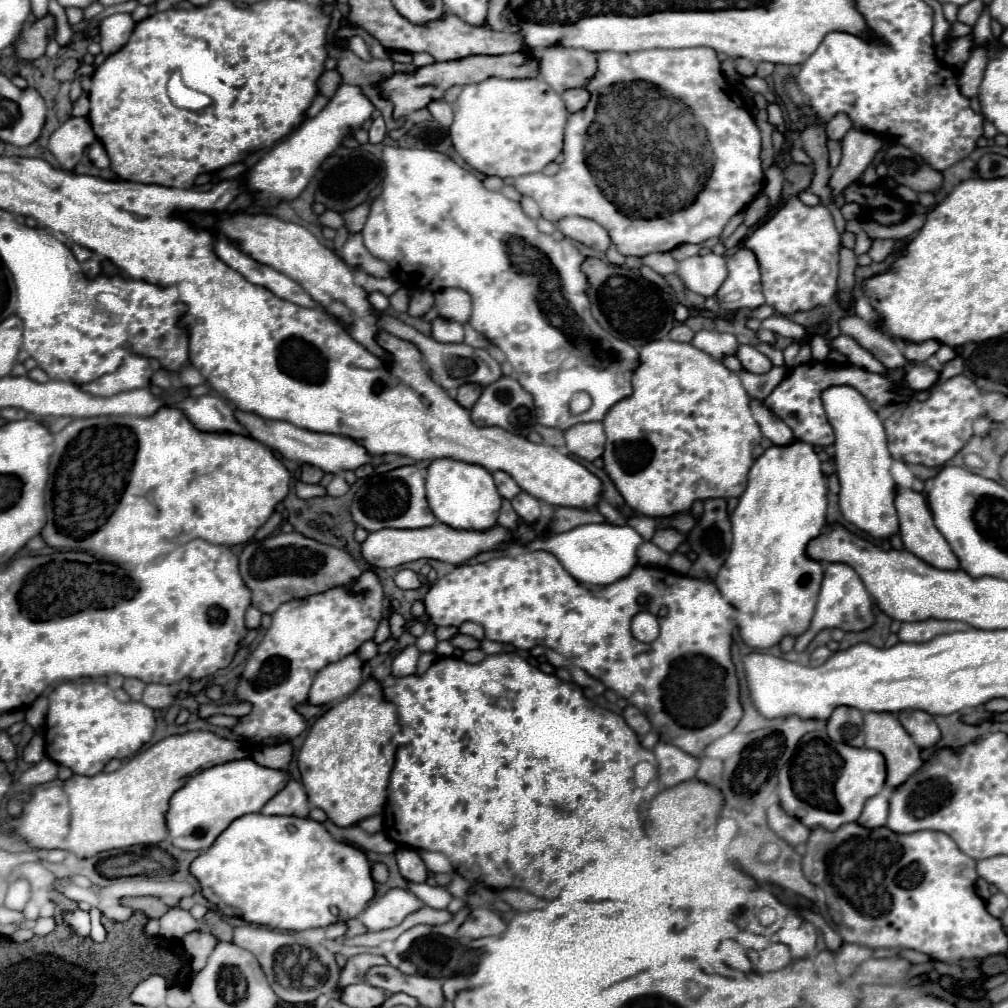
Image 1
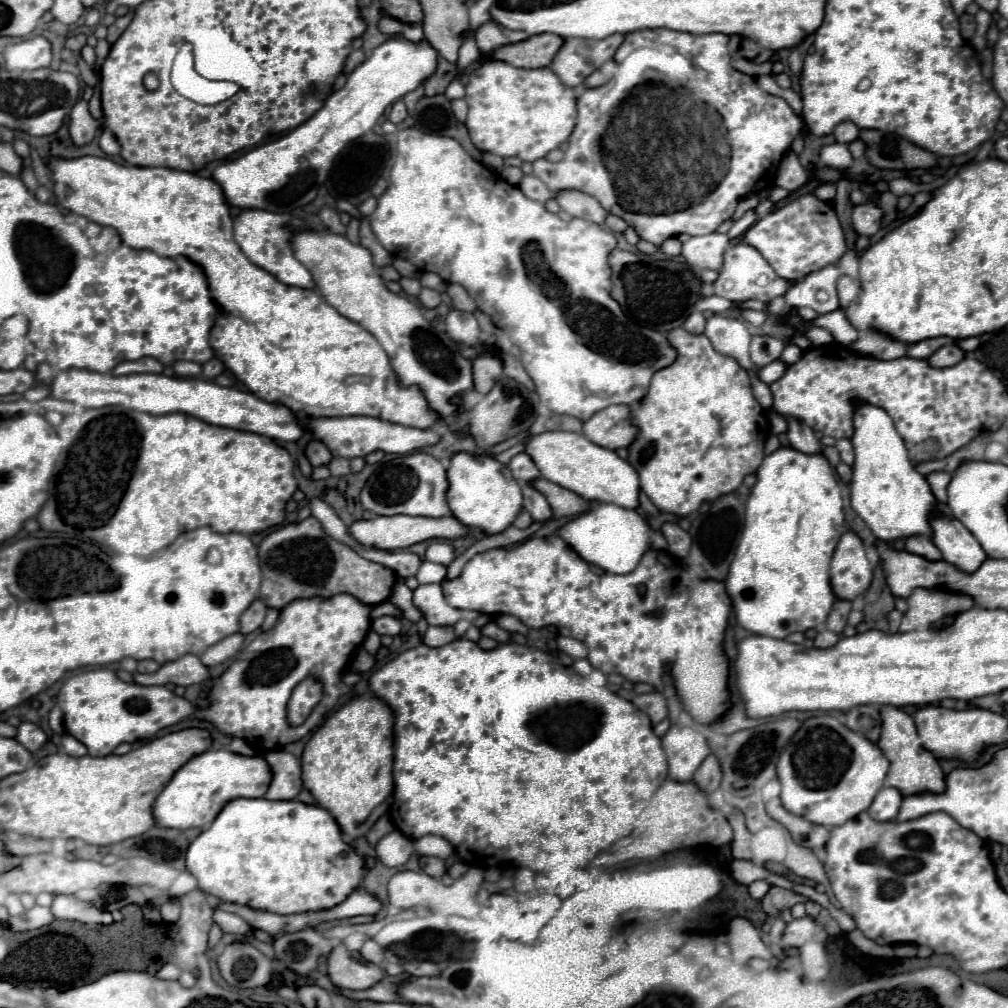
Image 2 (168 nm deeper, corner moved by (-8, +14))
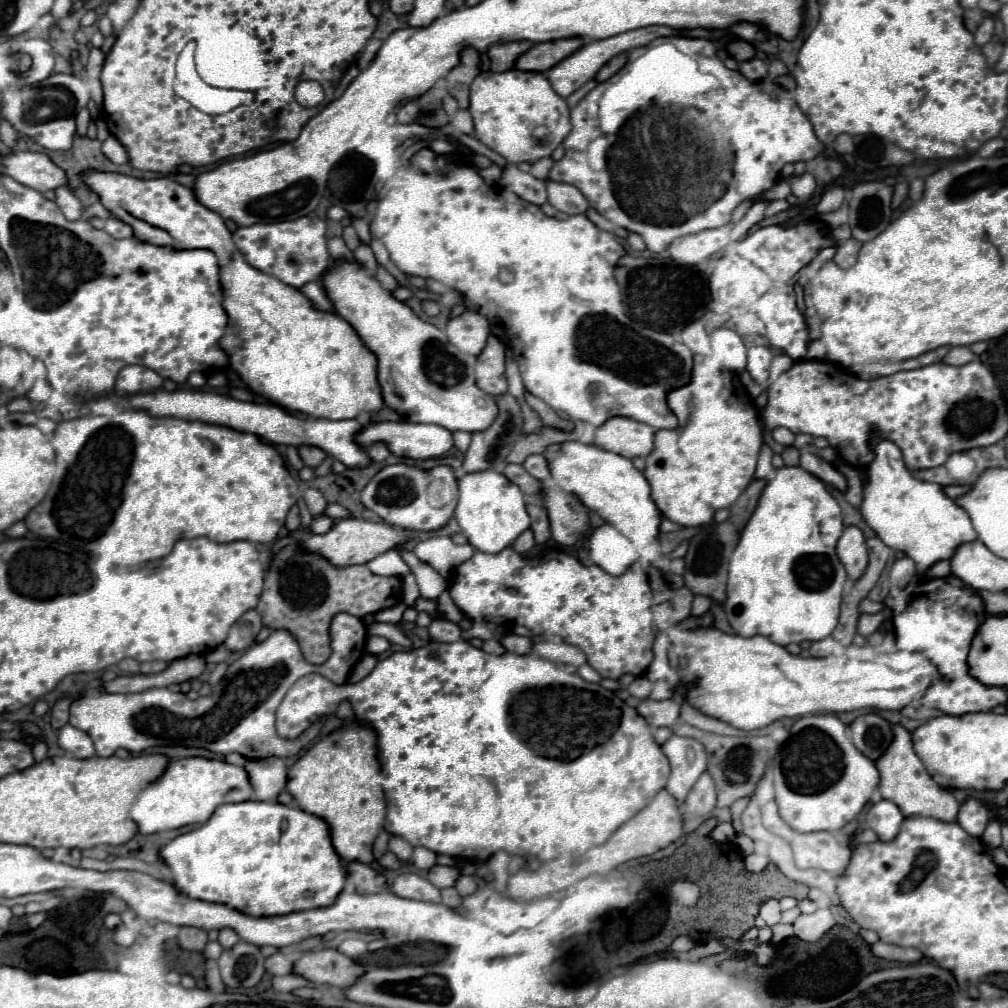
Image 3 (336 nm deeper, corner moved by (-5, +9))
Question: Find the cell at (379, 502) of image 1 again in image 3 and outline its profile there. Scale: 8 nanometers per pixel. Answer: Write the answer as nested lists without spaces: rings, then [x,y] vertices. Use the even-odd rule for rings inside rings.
[[[389,465],[365,485],[361,503],[393,527],[405,531],[437,531],[453,517],[457,497],[457,475],[449,465],[437,465],[429,471],[409,465]]]

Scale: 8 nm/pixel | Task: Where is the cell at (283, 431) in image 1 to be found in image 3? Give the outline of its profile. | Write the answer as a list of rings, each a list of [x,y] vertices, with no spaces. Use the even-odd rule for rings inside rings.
[[[369,423],[359,435],[359,443],[369,447],[385,441],[391,453],[407,459],[437,459],[453,447],[453,433],[439,425],[417,423]]]

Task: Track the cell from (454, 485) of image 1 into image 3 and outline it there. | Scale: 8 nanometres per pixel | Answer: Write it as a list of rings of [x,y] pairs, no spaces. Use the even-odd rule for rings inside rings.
[[[481,471],[459,477],[459,503],[455,519],[465,533],[469,545],[483,553],[501,553],[523,531],[529,529],[529,515],[525,509],[525,495],[505,475],[497,471]]]

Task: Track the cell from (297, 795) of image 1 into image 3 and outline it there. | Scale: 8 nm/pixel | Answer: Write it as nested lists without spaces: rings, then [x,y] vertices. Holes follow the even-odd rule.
[[[279,757],[247,761],[245,771],[249,775],[255,801],[271,801],[285,789],[287,765]]]

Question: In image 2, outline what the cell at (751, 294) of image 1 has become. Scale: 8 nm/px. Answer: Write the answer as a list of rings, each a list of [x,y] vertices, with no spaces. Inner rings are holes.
[[[738,242],[726,250],[724,266],[720,270],[718,280],[714,282],[714,294],[728,298],[732,302],[744,302],[744,300],[752,300],[752,298],[760,300],[760,302],[768,302],[776,296],[782,296],[788,288],[790,288],[790,284],[786,280],[778,278],[772,270],[772,266],[762,258],[762,254],[746,242]]]

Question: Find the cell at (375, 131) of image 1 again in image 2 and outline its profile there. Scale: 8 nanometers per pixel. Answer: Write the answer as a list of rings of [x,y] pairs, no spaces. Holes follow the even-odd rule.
[[[394,102],[392,104],[392,108],[390,108],[390,114],[388,114],[388,120],[390,122],[394,122],[394,124],[400,124],[402,120],[406,118],[406,106],[404,106],[404,102]]]

